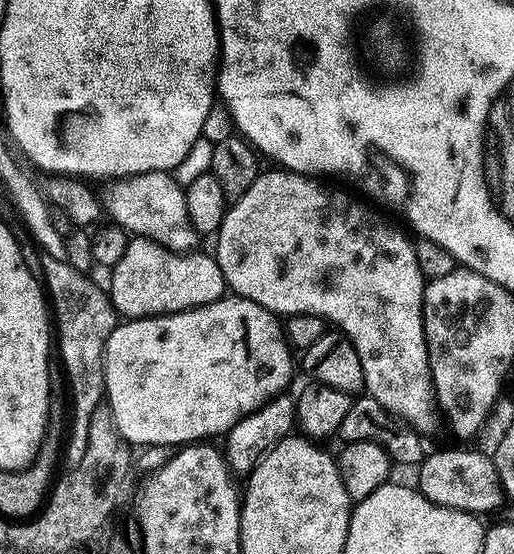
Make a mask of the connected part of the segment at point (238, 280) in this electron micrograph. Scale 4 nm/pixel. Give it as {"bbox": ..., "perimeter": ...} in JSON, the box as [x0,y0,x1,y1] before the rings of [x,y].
{"bbox":[214,170,442,434],"perimeter":[[[275,170],[276,172],[261,171],[254,178],[250,190],[242,194],[237,200],[231,201],[230,207],[225,211],[224,220],[220,224],[220,231],[215,233],[216,249],[214,255],[218,266],[224,275],[224,283],[235,295],[258,302],[266,310],[275,312],[281,318],[297,316],[298,314],[314,314],[320,316],[325,322],[332,320],[337,329],[349,336],[354,342],[354,350],[358,350],[358,358],[362,358],[362,374],[367,395],[373,396],[386,410],[390,410],[399,420],[416,429],[421,434],[429,434],[436,428],[436,423],[442,420],[436,401],[436,388],[432,384],[432,375],[428,369],[428,347],[424,333],[424,285],[426,283],[422,270],[418,270],[416,245],[407,240],[388,220],[383,220],[375,207],[367,208],[363,199],[355,200],[348,192],[339,192],[336,188],[327,188],[327,183],[321,182],[312,176],[303,176],[301,172]]]}

